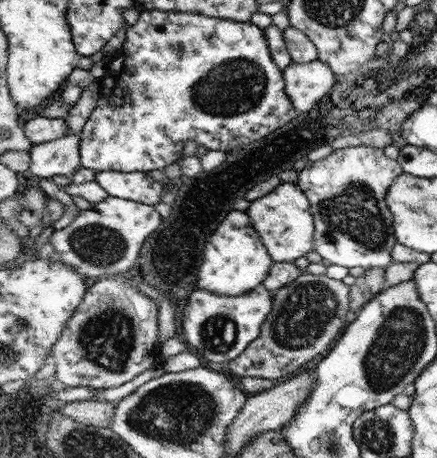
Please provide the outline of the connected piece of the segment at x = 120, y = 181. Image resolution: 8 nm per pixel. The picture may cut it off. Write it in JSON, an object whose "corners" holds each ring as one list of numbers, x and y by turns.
{"corners":[[96,172,95,180,112,197,122,197,146,205,156,205,161,201,163,184,154,181,148,172]]}

